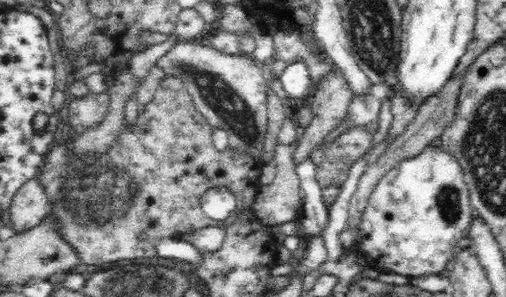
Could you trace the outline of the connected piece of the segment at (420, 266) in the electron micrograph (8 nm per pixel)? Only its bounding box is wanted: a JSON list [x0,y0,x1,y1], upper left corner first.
[352,148,472,279]

